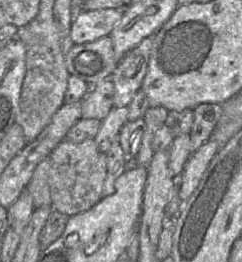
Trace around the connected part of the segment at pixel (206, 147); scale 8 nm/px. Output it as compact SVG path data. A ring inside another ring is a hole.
M212 133L209 139L190 155L181 173L179 185L179 196L183 202L196 190L211 160L221 146Z

